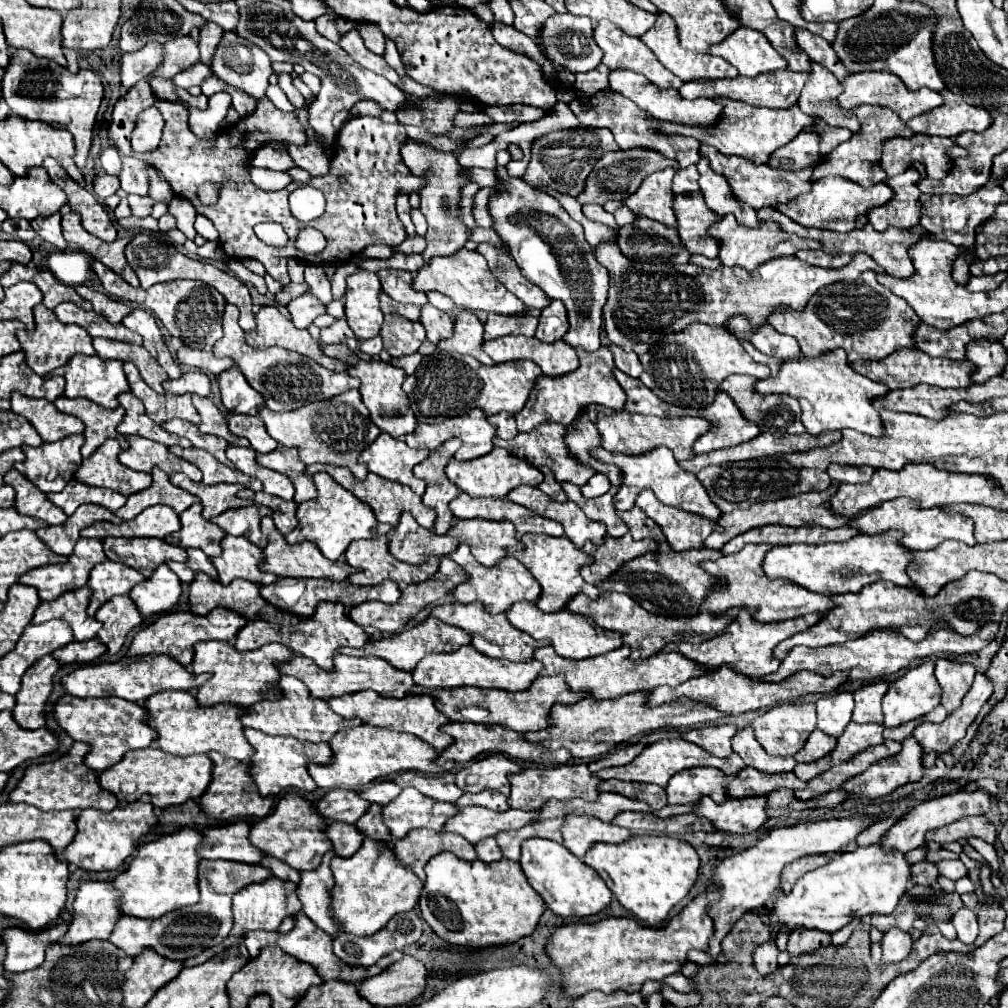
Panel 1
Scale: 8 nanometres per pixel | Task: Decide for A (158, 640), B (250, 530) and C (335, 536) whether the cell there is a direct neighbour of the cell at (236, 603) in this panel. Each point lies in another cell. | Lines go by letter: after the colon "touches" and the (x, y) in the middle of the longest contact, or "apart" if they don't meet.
A: touches (216, 608)
B: apart
C: apart

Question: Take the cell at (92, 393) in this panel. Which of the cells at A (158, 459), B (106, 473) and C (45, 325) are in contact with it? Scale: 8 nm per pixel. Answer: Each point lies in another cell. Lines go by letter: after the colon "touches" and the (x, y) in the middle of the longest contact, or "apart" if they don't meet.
A: apart
B: apart
C: touches (71, 358)

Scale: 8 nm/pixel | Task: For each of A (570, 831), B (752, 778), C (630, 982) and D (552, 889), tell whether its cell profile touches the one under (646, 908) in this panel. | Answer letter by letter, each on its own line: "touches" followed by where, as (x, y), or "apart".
A: touches (604, 842)
B: apart
C: touches (649, 925)
D: touches (599, 876)

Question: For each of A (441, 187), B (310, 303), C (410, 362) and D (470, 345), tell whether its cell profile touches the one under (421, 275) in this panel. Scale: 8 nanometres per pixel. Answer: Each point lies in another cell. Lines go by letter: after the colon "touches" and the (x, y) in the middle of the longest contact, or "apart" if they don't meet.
A: touches (442, 256)
B: apart
C: apart
D: touches (467, 309)

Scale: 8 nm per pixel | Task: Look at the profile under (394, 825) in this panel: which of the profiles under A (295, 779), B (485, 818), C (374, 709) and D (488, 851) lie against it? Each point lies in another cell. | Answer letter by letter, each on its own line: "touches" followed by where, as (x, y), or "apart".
A: apart
B: touches (450, 818)
C: apart
D: apart

